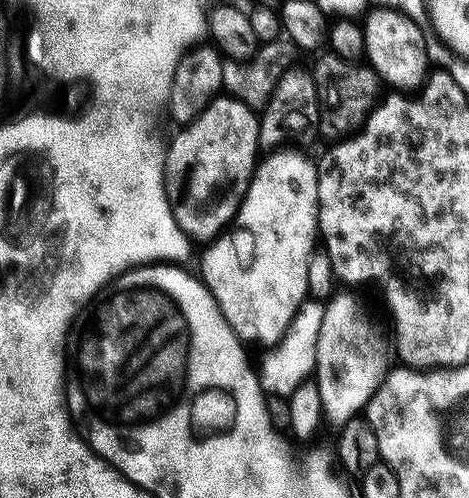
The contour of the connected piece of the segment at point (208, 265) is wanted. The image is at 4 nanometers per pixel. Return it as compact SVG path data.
M277 150L272 155L257 164L255 171L252 173L252 180L248 186L248 192L244 195L244 200L240 202L240 209L236 212L234 222L227 229L220 232L215 239L207 244L208 247L204 251L204 256L200 259L200 271L198 270L199 278L202 280L208 292L216 299L216 304L219 305L220 311L226 317L226 321L232 326L232 331L245 344L261 343L264 349L272 349L283 338L286 333L290 321L296 316L296 310L303 305L304 300L309 298L308 282L306 281L306 269L308 262L314 258L312 246L317 246L318 243L318 177L316 176L317 164L306 159L305 154L293 150Z

